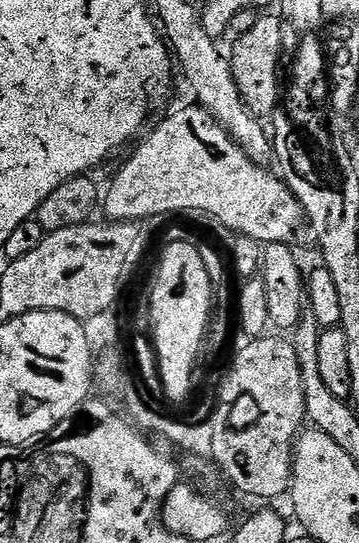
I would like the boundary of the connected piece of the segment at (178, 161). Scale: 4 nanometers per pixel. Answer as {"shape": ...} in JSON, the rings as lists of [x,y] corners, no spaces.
{"shape":[[[193,106],[194,108],[182,108],[179,112],[171,114],[167,120],[162,120],[158,124],[158,129],[131,154],[126,160],[126,165],[119,170],[114,176],[114,181],[110,184],[110,189],[105,189],[104,192],[104,212],[106,212],[111,221],[114,222],[147,222],[153,216],[162,216],[165,212],[203,212],[206,216],[211,216],[214,220],[219,220],[224,227],[230,231],[230,234],[237,234],[240,236],[247,236],[248,238],[256,238],[262,245],[267,244],[289,244],[295,243],[294,239],[301,234],[302,228],[307,227],[306,215],[300,206],[300,202],[292,194],[292,190],[283,182],[281,175],[275,174],[274,176],[269,171],[269,167],[260,165],[244,151],[241,146],[227,132],[222,129],[219,124],[212,118],[212,114],[208,114],[206,109],[201,106]]]}

